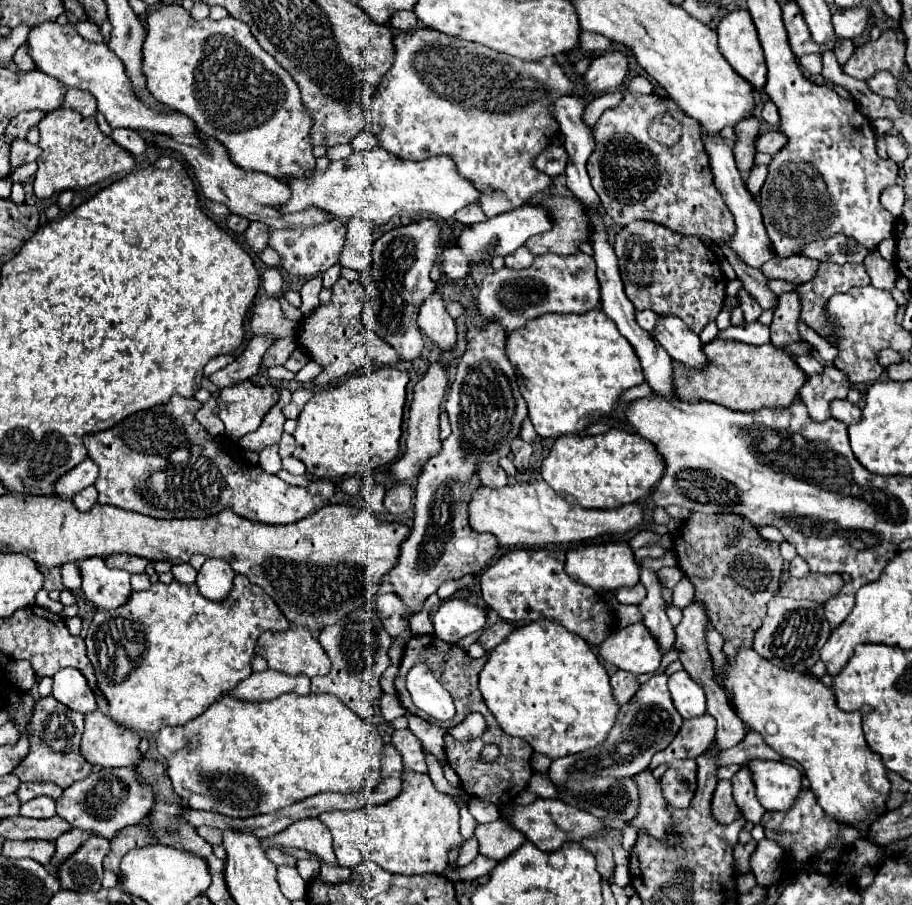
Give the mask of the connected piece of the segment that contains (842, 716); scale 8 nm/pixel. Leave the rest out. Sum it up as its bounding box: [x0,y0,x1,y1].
[722,649,890,837]

